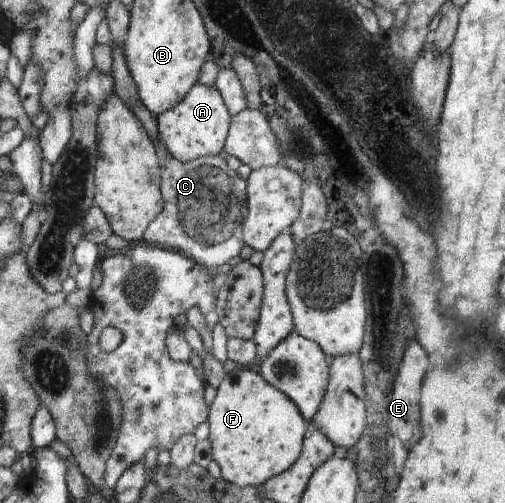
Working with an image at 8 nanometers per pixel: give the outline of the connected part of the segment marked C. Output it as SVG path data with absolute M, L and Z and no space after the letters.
M168 155L164 162L163 170L163 198L165 208L163 212L151 222L144 234L142 243L170 248L180 254L192 257L205 269L215 270L228 262L230 258L238 256L244 248L243 226L247 217L247 182L226 164L226 159L220 155L205 156L188 161L180 162Z

